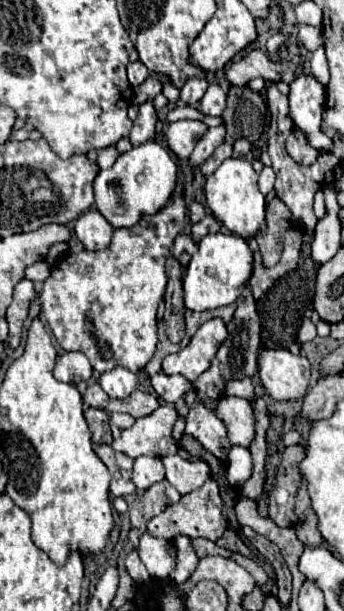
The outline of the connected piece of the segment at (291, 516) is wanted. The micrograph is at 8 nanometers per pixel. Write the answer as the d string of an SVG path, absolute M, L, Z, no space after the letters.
M287 446L283 450L281 466L275 476L275 486L269 494L269 518L277 526L295 526L297 516L293 512L293 498L301 486L301 474L297 464L303 460L303 446Z

